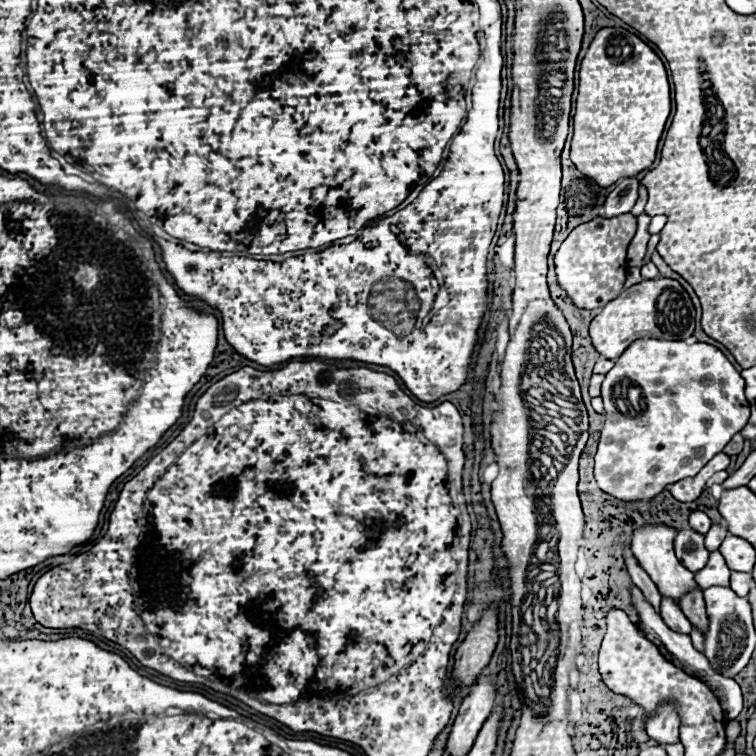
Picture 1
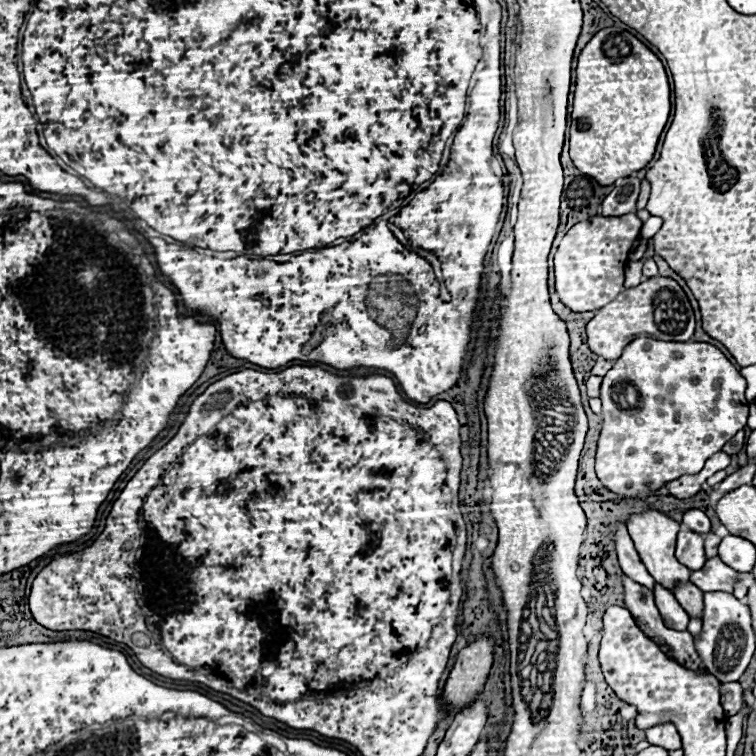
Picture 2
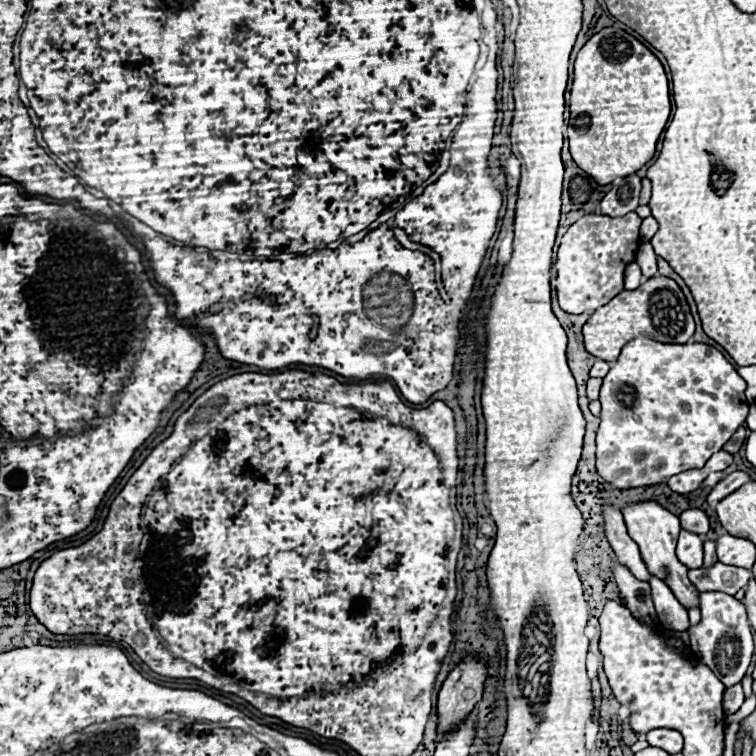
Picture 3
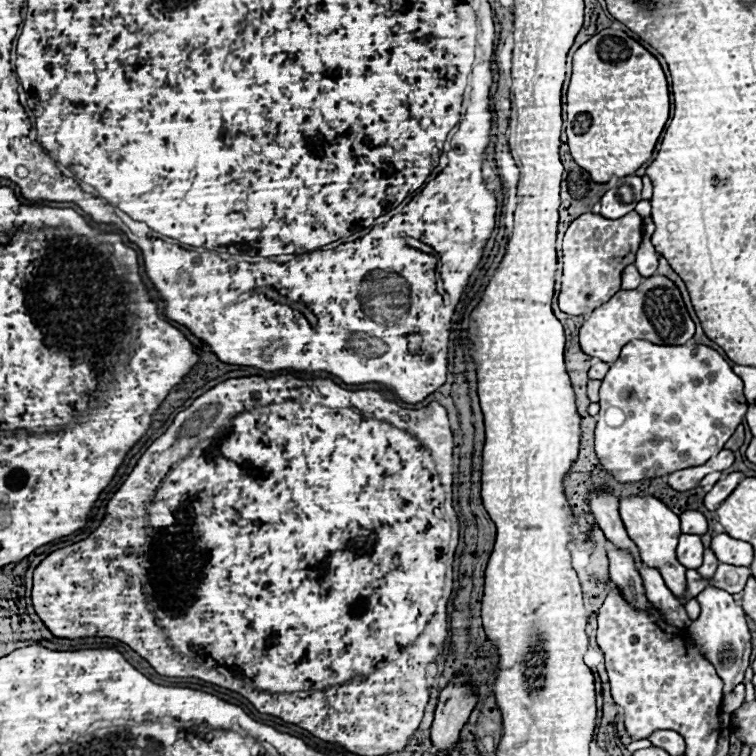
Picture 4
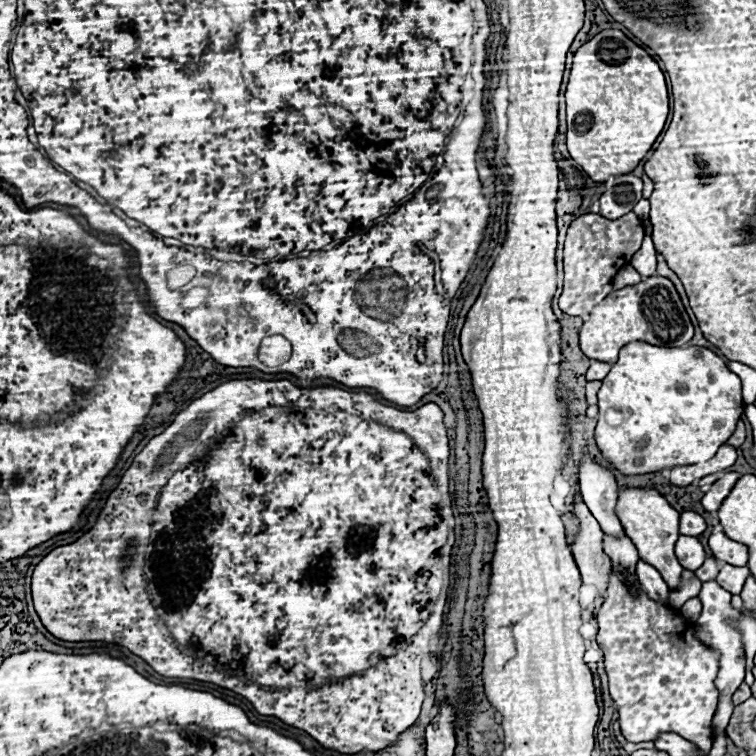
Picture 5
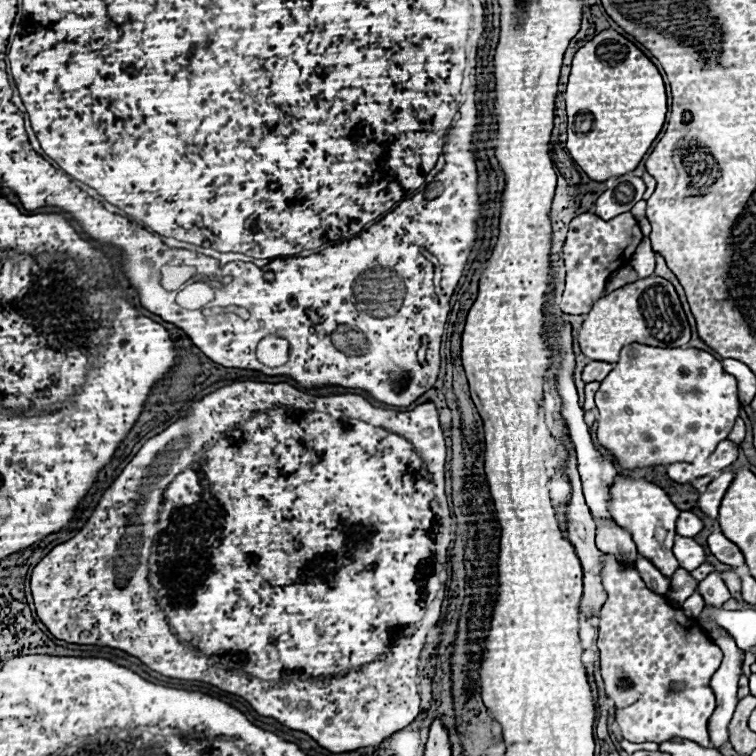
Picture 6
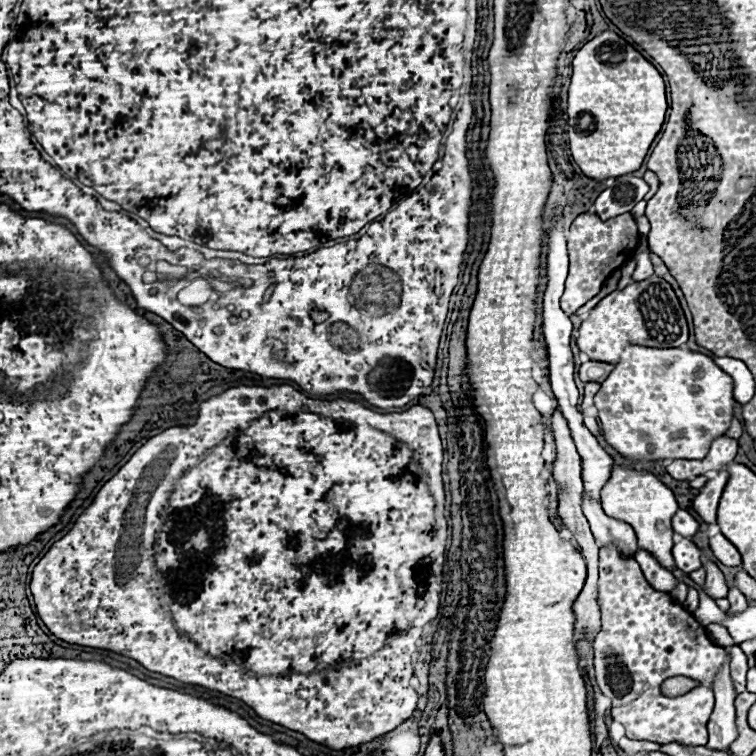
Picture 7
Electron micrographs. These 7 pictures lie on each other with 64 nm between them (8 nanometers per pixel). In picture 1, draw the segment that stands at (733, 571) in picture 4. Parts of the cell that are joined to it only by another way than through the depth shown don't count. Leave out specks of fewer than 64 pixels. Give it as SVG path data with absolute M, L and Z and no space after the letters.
M712 552L708 564L694 574L694 580L702 590L706 590L712 586L730 586L730 574L732 570L726 566L722 554Z

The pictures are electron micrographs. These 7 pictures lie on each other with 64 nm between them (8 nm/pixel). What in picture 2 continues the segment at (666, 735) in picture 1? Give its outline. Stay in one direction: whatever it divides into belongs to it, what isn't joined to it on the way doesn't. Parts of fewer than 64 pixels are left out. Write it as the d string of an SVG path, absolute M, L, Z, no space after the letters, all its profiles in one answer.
M660 724L660 726L646 730L646 740L650 744L658 744L660 748L666 748L666 750L682 748L682 740L680 740L680 734L676 732L674 724Z

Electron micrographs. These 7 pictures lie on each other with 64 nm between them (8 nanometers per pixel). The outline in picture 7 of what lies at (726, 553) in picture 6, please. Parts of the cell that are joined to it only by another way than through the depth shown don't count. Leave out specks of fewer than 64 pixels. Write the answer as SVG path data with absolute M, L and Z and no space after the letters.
M716 534L710 538L710 548L712 548L714 556L718 558L718 562L722 562L726 566L740 566L742 564L738 550L722 534Z

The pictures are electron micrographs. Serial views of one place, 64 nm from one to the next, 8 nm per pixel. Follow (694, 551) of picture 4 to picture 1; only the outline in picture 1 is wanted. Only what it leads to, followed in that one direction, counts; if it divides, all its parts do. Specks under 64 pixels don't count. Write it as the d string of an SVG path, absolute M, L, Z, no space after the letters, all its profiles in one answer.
M680 530L674 540L676 556L678 560L692 572L698 572L698 568L706 566L708 550L704 548L704 534L698 534L694 530Z

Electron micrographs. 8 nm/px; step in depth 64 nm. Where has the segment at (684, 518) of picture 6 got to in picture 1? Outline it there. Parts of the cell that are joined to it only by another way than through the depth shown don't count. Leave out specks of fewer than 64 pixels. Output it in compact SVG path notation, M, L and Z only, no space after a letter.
M694 510L688 516L688 524L690 524L690 528L694 528L696 532L702 532L702 534L706 534L710 530L710 526L712 526L710 518L704 512L700 512L700 510Z

